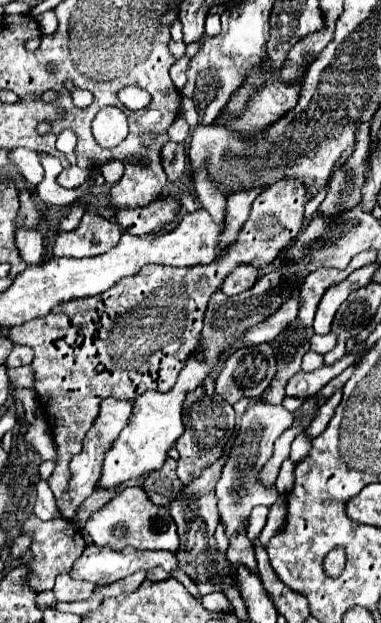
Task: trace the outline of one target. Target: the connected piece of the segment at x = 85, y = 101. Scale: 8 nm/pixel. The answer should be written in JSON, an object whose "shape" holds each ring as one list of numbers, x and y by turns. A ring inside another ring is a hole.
{"shape":[[70,81,65,83,65,87,71,92,72,101,74,101,76,107,84,109,84,107,88,107,88,105,92,103,92,93,90,93,90,91,75,88]]}

